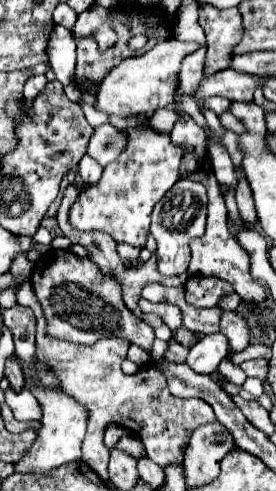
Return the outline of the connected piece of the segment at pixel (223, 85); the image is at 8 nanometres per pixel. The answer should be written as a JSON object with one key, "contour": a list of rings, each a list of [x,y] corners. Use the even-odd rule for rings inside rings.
{"contour":[[[221,70],[215,78],[203,78],[199,90],[195,92],[195,100],[203,100],[209,96],[225,96],[233,102],[253,100],[253,92],[259,86],[259,80],[251,74],[243,74],[237,70]]]}

